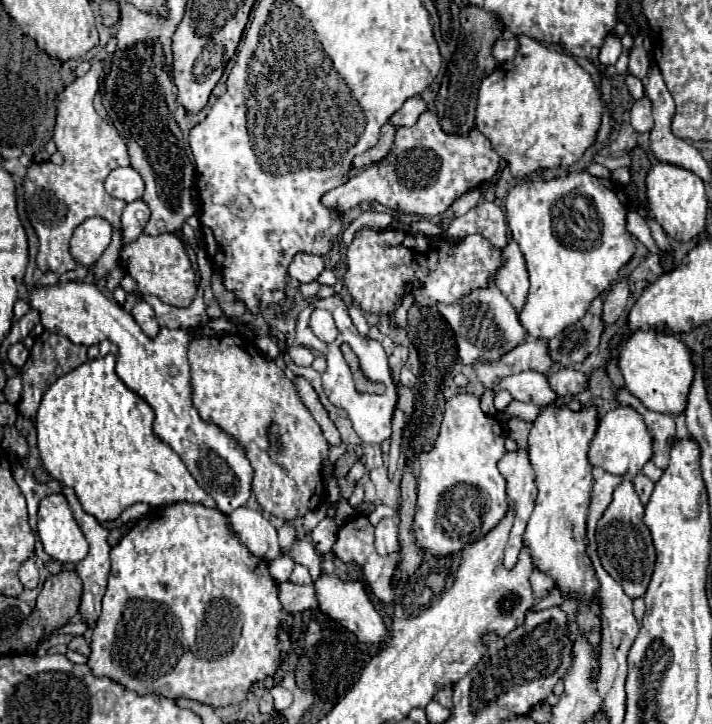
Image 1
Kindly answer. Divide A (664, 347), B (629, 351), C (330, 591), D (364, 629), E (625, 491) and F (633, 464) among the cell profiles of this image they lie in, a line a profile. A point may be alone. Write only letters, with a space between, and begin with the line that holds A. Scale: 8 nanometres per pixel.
A B
C D
E
F

